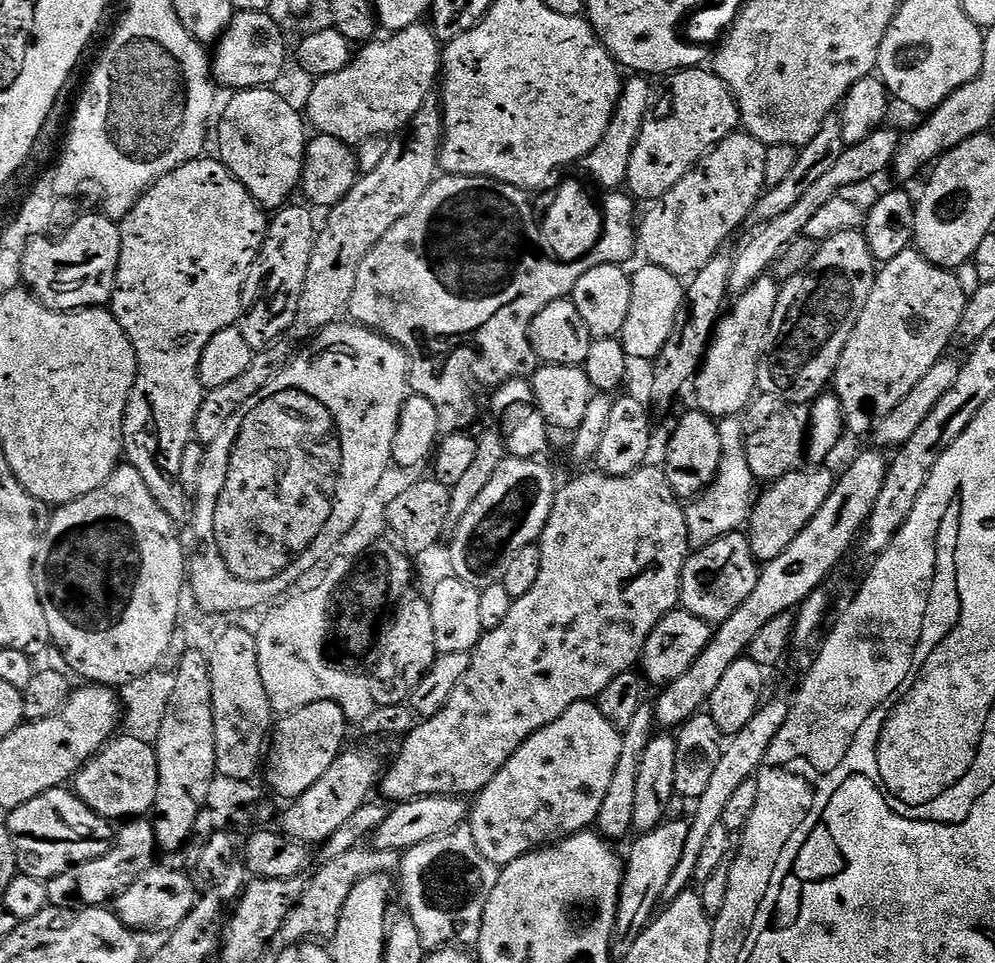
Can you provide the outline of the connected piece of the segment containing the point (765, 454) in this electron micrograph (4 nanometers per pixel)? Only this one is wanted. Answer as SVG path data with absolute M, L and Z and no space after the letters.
M771 394L760 395L749 405L748 432L744 451L749 462L749 468L755 479L763 482L771 482L784 477L797 467L797 460L804 456L806 446L806 428L796 416L797 412L787 401Z

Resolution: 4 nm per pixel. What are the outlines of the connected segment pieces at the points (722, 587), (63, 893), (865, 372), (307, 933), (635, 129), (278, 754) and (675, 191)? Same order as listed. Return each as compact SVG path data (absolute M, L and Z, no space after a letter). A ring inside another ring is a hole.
M743 531L729 532L726 536L719 536L714 542L697 547L684 563L684 569L680 575L680 604L683 611L689 612L699 620L708 621L709 625L719 626L738 610L754 594L754 586L758 586L762 568L754 558L750 550L750 542Z
M132 818L127 821L115 844L106 855L84 864L76 864L63 874L46 882L48 903L53 908L98 908L115 901L121 892L125 892L134 881L153 865L158 856L155 830L144 818Z
M918 250L898 254L898 258L877 271L874 290L858 318L858 326L854 326L854 334L850 334L850 342L846 342L846 350L842 350L834 377L834 392L844 407L851 431L853 428L856 432L871 433L874 422L891 414L894 406L930 374L936 363L945 359L944 351L951 346L952 339L957 339L966 303L966 291L956 275L955 271L930 263Z
M359 848L344 854L342 858L325 863L324 868L311 880L304 897L288 915L282 938L285 943L299 943L307 938L324 938L335 935L340 924L341 912L345 908L350 890L363 877L392 874L399 871L403 853L398 851L378 851L375 848Z
M643 74L629 75L623 81L620 101L617 102L614 114L610 118L610 126L606 126L606 134L602 134L602 142L598 142L598 146L594 146L594 150L584 156L582 167L598 183L605 184L605 189L619 189L628 179L630 154L634 154L634 146L638 142L642 126L651 113L648 111L652 108L652 84L653 81Z
M334 700L316 701L281 720L272 736L264 775L280 797L293 800L305 793L335 762L345 747L346 730L350 724L344 708Z
M737 130L716 148L713 148L692 171L687 172L669 192L651 205L648 213L643 213L638 224L638 244L646 255L647 263L657 264L670 270L675 276L691 278L711 262L728 240L728 235L743 222L760 202L766 191L766 154L768 148L750 133Z

